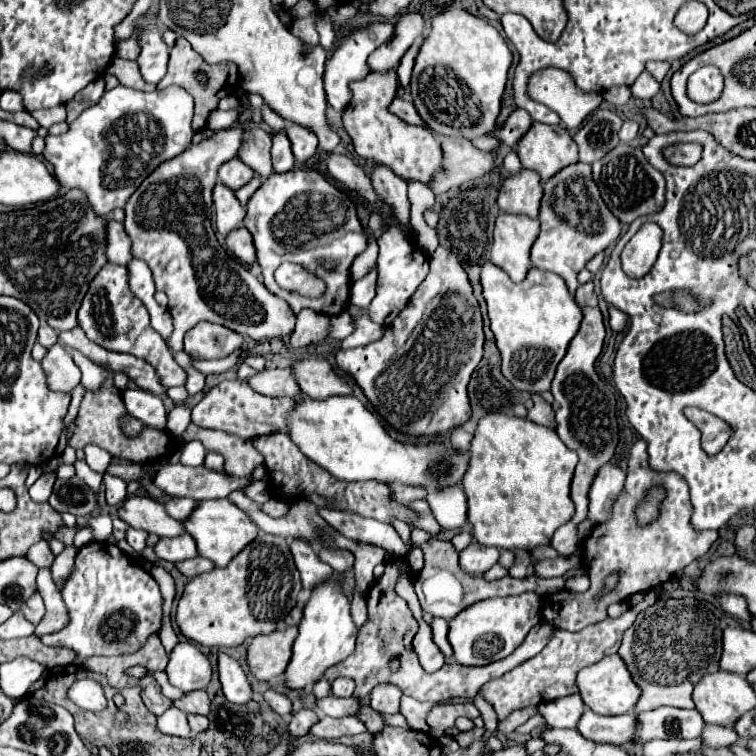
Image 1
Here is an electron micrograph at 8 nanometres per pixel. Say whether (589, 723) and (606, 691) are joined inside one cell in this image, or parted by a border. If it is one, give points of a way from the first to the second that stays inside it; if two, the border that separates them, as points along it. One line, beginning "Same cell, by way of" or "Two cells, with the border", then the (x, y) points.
Two cells, with the border (587, 709), (593, 711), (593, 713), (596, 713), (597, 715), (604, 716), (624, 715), (625, 713), (632, 712)

